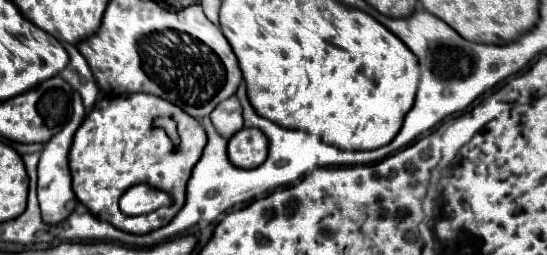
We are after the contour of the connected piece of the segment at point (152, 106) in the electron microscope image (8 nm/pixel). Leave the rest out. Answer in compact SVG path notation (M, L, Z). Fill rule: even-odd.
M147 93L119 95L111 99L101 99L95 103L93 111L85 117L81 127L77 129L71 149L69 149L69 169L73 175L73 191L77 199L91 211L99 221L111 223L113 227L145 235L163 225L167 225L185 203L185 185L191 177L193 165L199 161L203 147L207 143L205 129L197 119L187 115L177 105ZM153 117L171 117L179 125L179 149L173 149L171 139L163 129L153 129ZM149 183L153 187L165 187L173 197L171 207L160 207L153 213L141 217L127 217L119 209L119 197L131 185Z

